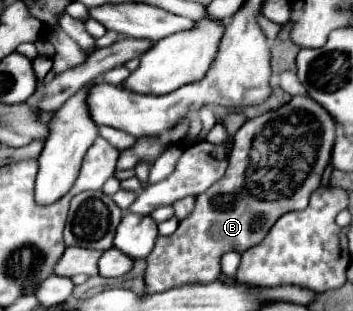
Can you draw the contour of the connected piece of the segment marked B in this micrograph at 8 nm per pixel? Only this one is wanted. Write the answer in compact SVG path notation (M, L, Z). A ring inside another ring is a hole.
M292 96L288 104L246 120L234 136L230 166L222 180L196 196L194 212L172 236L158 238L146 258L146 292L214 282L224 252L256 246L282 214L308 206L310 194L320 188L324 168L330 164L334 142L334 120L310 96ZM252 150L260 154L260 160L250 160Z

